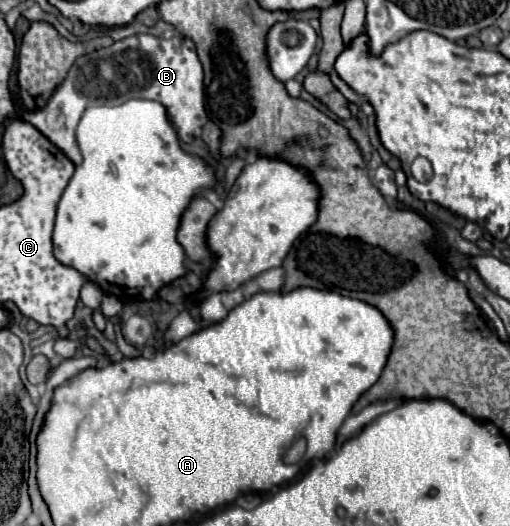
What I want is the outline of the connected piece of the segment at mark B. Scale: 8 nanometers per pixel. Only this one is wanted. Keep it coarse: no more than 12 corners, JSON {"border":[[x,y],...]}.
{"border":[[131,35],[83,55],[23,119],[75,165],[89,105],[167,107],[179,139],[207,123],[191,39]]}

